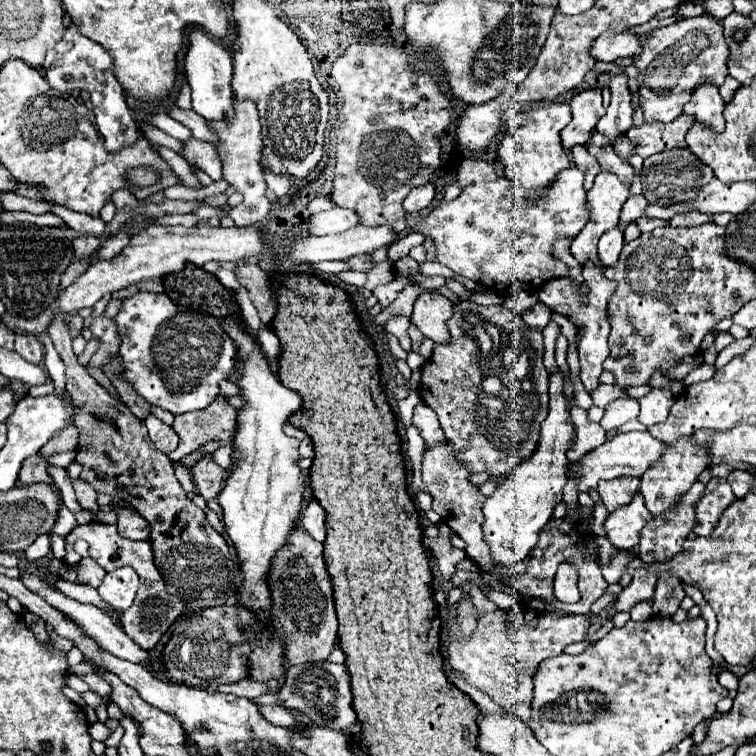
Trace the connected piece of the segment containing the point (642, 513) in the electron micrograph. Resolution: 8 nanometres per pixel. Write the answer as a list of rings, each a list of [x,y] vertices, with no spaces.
[[[636,493],[634,501],[622,509],[610,513],[604,521],[606,539],[618,549],[632,549],[638,545],[640,529],[652,519],[652,513],[646,509],[644,499]]]

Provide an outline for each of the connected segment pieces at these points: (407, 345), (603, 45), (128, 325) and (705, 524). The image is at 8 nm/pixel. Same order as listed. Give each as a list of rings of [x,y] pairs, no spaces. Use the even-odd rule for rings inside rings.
[[[396,315],[396,317],[392,317],[392,319],[386,321],[384,329],[386,329],[388,333],[396,335],[398,341],[400,341],[400,345],[402,345],[402,349],[410,353],[410,351],[412,351],[412,341],[410,341],[410,337],[408,337],[408,333],[406,333],[406,331],[408,331],[408,325],[410,325],[410,319],[408,319],[408,317]]]
[[[602,33],[594,45],[590,47],[590,57],[594,57],[596,61],[604,61],[604,63],[612,63],[616,59],[622,57],[632,57],[636,53],[640,53],[640,41],[638,35],[634,33]]]
[[[134,293],[124,299],[116,323],[122,333],[120,355],[126,367],[124,377],[150,405],[174,415],[210,405],[218,395],[218,383],[234,371],[236,347],[220,329],[218,319],[198,311],[182,311],[166,293]]]
[[[710,479],[706,485],[706,493],[702,493],[696,505],[698,525],[694,525],[694,535],[710,535],[712,529],[718,525],[720,515],[724,509],[734,501],[730,483],[726,479]]]

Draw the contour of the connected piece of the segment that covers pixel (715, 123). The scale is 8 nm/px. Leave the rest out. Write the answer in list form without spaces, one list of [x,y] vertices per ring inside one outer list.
[[[710,83],[700,85],[694,93],[692,99],[684,105],[684,113],[694,117],[696,123],[714,129],[716,133],[722,133],[724,129],[724,101],[718,93],[718,89]]]

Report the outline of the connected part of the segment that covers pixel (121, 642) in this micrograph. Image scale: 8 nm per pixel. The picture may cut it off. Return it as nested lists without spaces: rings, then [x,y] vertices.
[[[22,573],[22,583],[24,583],[28,589],[32,589],[34,593],[38,593],[42,599],[46,599],[50,605],[54,605],[56,609],[60,609],[66,617],[70,617],[72,621],[76,621],[76,623],[82,627],[82,631],[84,631],[84,633],[88,633],[90,637],[94,637],[94,641],[98,641],[98,645],[102,645],[102,649],[106,649],[108,653],[114,653],[116,657],[126,659],[126,661],[134,661],[134,663],[148,663],[150,653],[148,653],[146,649],[142,649],[138,643],[134,643],[134,641],[124,633],[124,629],[122,629],[122,627],[118,627],[118,625],[116,625],[116,621],[114,621],[108,613],[104,613],[102,609],[98,609],[98,607],[94,607],[94,605],[78,603],[78,601],[74,601],[74,599],[70,599],[70,597],[66,597],[66,595],[58,593],[58,591],[56,591],[56,589],[52,589],[44,579],[40,579],[40,577],[36,577],[36,575]]]

